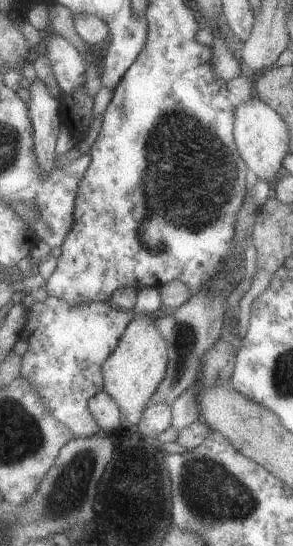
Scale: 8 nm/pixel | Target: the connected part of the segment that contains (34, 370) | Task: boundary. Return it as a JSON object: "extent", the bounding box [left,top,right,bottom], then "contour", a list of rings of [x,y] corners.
{"extent":[21,287,163,437],"contour":[[[144,287],[139,290],[139,300],[132,312],[124,312],[112,302],[88,302],[85,305],[72,306],[69,302],[49,295],[43,302],[38,302],[30,310],[30,320],[24,326],[22,338],[27,338],[28,349],[23,354],[21,377],[28,381],[41,396],[50,412],[60,422],[70,427],[76,437],[89,437],[103,432],[101,424],[90,410],[90,399],[105,390],[103,366],[120,344],[122,335],[136,316],[152,316],[158,308],[162,308],[163,296],[161,287]]]}

